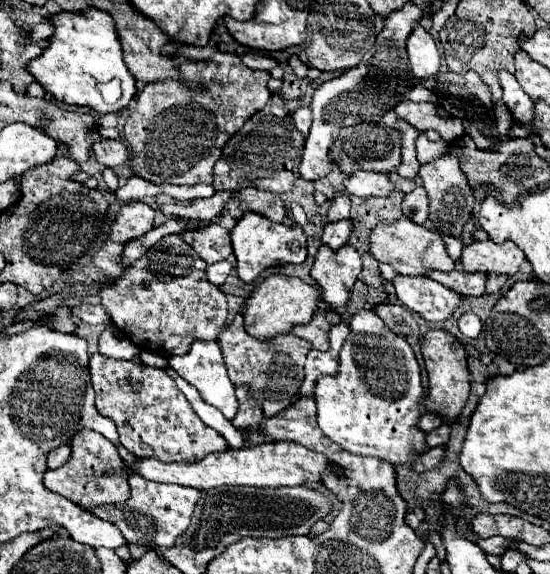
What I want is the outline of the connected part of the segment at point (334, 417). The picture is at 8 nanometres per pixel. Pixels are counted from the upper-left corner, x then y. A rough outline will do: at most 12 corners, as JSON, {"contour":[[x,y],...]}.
{"contour":[[357,311],[319,427],[351,453],[409,463],[423,387],[413,349]]}

